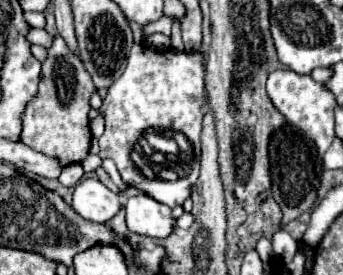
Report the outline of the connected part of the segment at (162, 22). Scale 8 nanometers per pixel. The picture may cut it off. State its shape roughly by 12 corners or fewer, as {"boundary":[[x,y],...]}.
{"boundary":[[163,16],[142,27],[144,37],[163,33],[170,37],[172,19]]}

